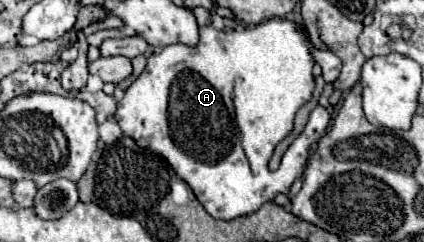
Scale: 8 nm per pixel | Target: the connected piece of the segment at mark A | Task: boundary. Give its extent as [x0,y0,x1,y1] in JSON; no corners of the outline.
[114,17,330,221]

